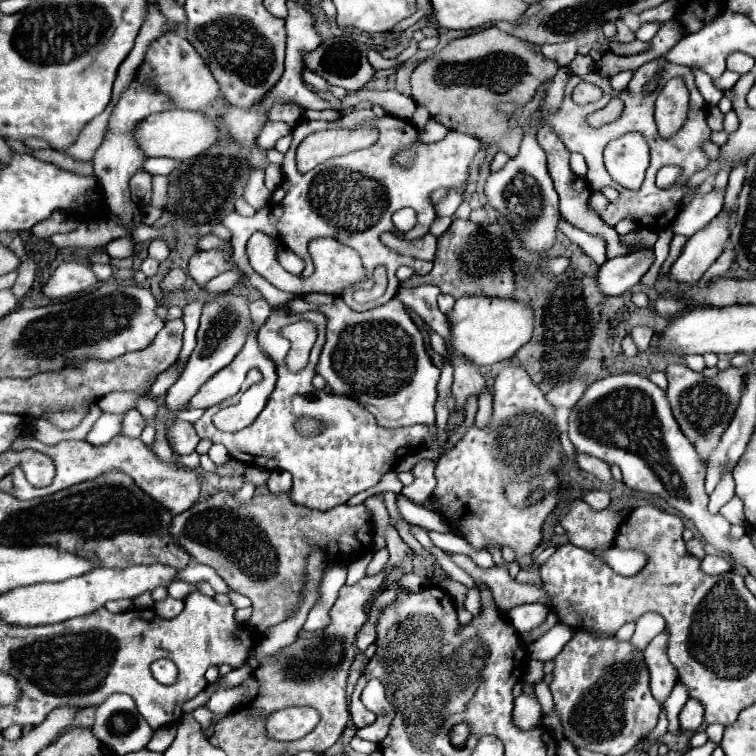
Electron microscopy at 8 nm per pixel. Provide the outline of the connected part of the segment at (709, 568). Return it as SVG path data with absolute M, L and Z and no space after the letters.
M704 556L700 562L700 568L706 574L724 574L724 572L732 570L730 560L722 558L722 556Z

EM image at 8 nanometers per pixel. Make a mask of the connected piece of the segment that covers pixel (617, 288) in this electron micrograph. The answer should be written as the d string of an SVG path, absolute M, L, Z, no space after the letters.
M652 248L634 250L626 256L612 258L598 270L598 276L596 276L598 288L604 294L620 296L640 282L640 278L648 272L652 262L654 262L654 250Z

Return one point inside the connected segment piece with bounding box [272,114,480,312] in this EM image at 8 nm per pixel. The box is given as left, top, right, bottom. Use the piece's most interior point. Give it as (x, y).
(352, 198)

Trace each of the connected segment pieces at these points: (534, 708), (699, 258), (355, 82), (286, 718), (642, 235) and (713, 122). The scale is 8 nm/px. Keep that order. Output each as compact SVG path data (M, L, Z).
M522 692L514 700L514 722L522 730L530 730L530 728L534 728L534 726L538 726L542 722L540 702L538 702L538 698L534 694Z
M720 212L706 230L696 232L684 246L680 258L670 268L668 278L678 284L694 284L702 278L708 266L722 254L730 236L730 216Z
M338 36L338 38L324 40L316 50L304 54L304 62L312 72L320 74L328 84L342 86L350 92L354 92L358 88L364 88L366 82L370 82L374 72L376 72L366 58L366 44L352 38L352 36Z
M286 708L274 712L266 722L266 732L274 740L300 740L316 724L320 716L312 708Z
M640 228L638 232L630 232L630 234L624 234L620 236L620 242L628 244L628 246L634 246L634 244L646 244L646 246L654 246L658 240L658 234L652 232L652 230L646 230L646 228Z
M716 106L710 107L708 114L707 124L711 131L722 131L724 114Z

